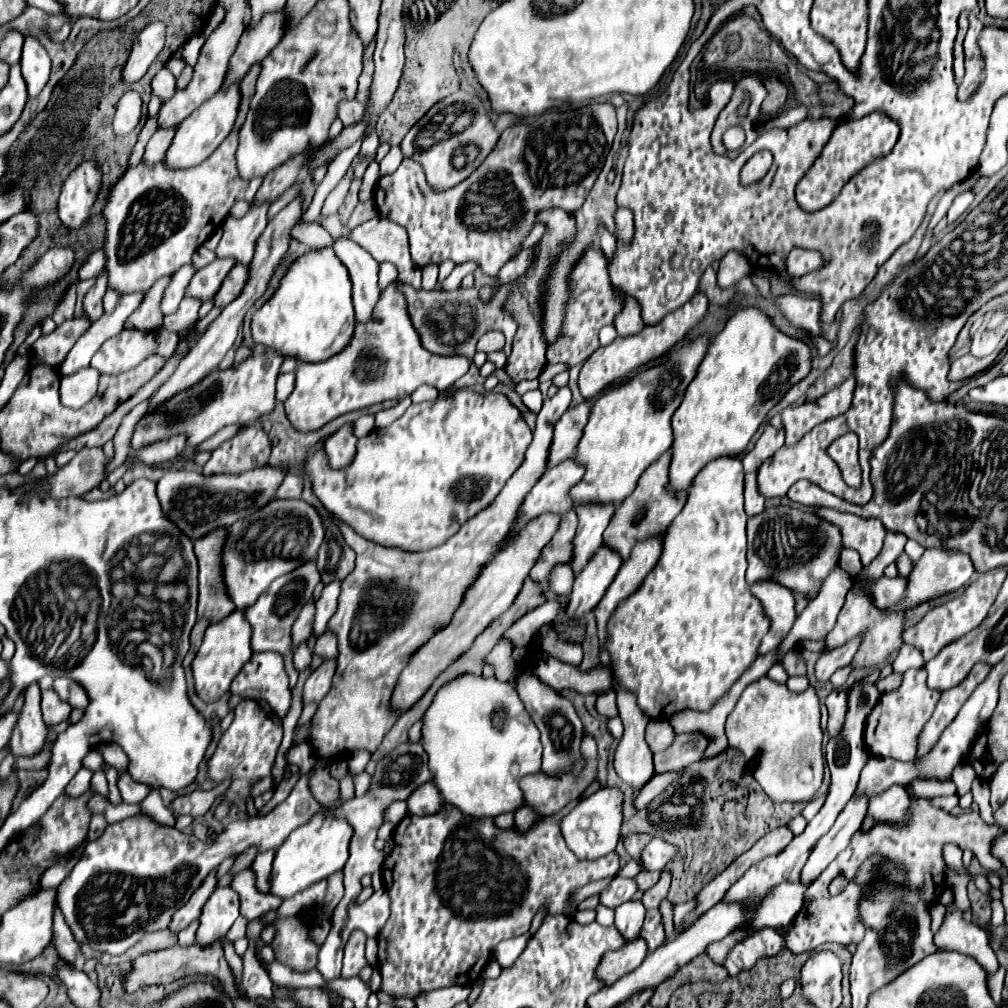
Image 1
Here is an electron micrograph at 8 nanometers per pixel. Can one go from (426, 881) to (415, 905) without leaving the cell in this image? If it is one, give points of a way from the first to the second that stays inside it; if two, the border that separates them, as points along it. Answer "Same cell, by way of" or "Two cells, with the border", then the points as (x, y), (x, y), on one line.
Same cell, by way of (421, 895)

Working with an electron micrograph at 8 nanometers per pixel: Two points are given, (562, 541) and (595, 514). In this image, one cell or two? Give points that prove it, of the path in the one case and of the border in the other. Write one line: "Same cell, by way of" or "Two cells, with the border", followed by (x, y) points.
Two cells, with the border (569, 564), (572, 558), (573, 540), (577, 531), (578, 524), (577, 513), (574, 507)

